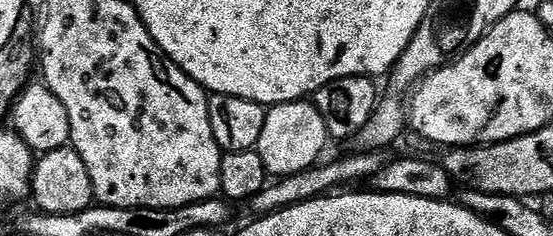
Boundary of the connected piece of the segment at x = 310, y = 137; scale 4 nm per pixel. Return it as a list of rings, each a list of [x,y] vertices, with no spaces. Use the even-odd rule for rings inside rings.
[[[286,100],[283,104],[266,109],[263,132],[255,149],[262,157],[267,174],[278,180],[317,166],[322,161],[321,153],[324,152],[325,145],[330,145],[330,142],[327,124],[312,101]]]

